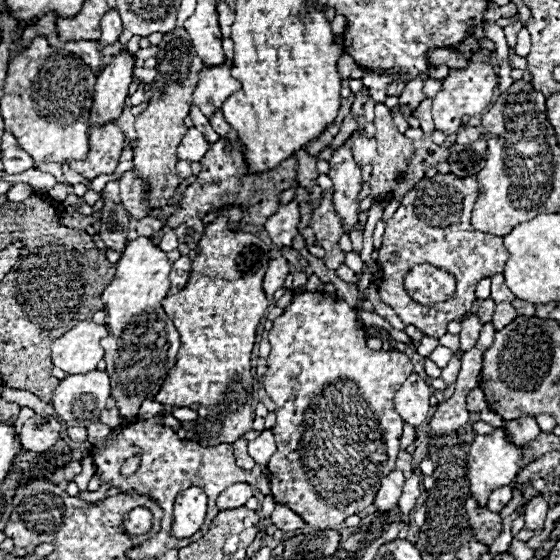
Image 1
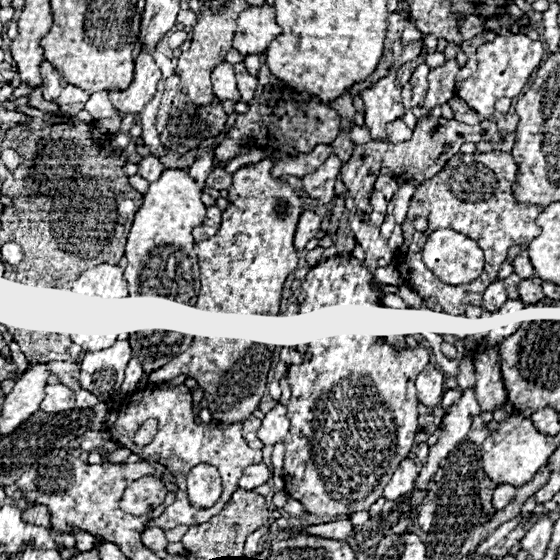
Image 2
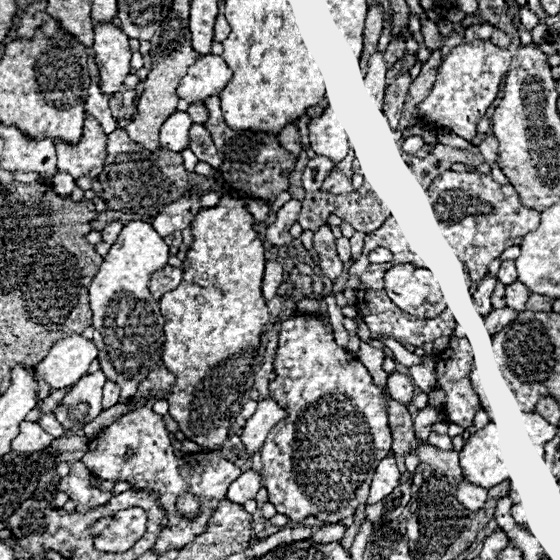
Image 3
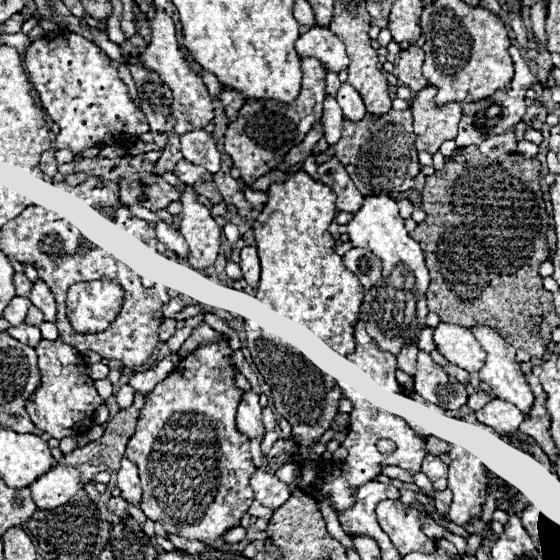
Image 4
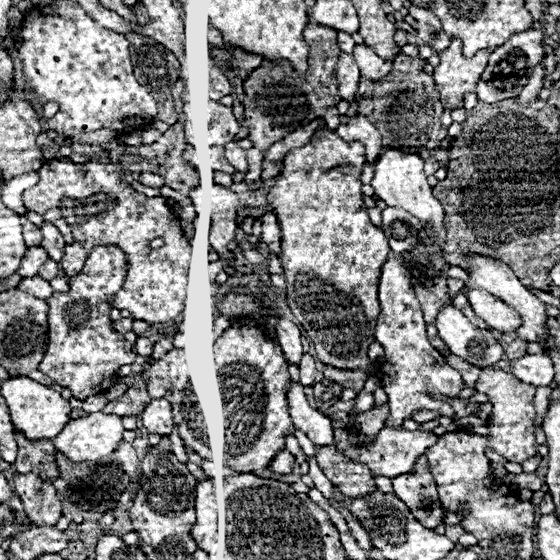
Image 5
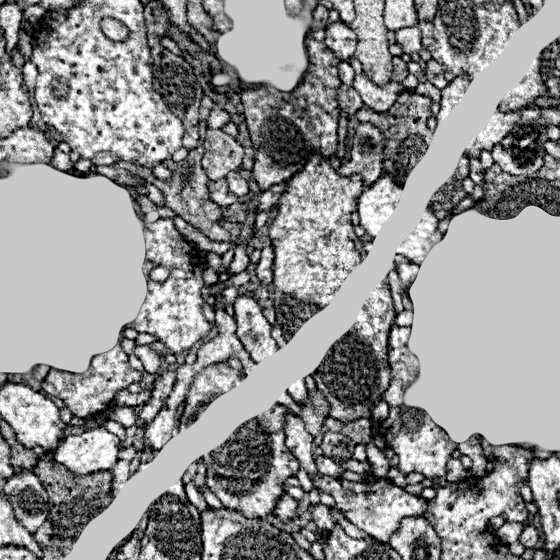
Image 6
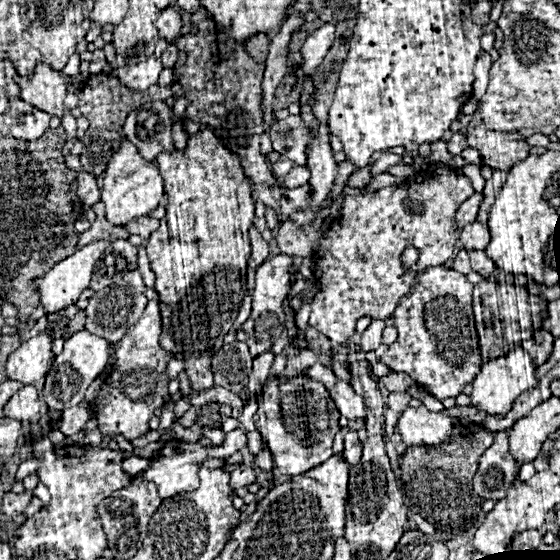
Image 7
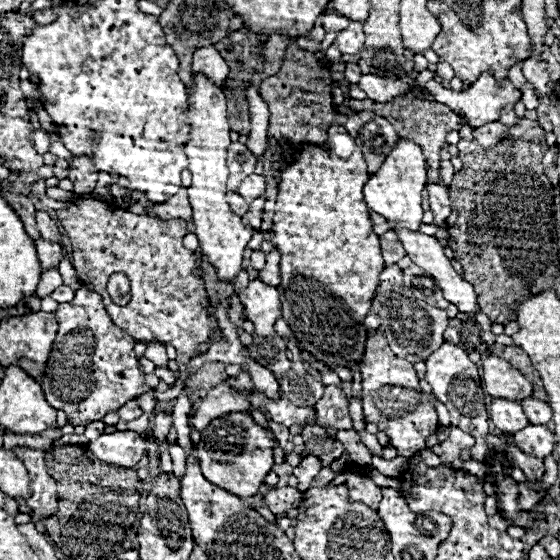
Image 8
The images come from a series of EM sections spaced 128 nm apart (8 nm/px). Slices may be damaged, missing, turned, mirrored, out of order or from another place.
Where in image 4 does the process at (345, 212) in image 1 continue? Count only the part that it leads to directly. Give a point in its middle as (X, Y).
(192, 107)

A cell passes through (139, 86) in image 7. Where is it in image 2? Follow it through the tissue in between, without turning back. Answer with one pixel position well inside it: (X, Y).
(225, 87)

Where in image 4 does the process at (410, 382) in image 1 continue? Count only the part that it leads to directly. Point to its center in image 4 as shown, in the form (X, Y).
(124, 396)

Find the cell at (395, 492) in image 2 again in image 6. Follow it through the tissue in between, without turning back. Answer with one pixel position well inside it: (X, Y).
(158, 432)

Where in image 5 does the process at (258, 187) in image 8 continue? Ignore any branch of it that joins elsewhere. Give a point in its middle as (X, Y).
(234, 155)

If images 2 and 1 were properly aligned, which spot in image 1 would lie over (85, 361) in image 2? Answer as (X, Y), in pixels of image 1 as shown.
(67, 390)

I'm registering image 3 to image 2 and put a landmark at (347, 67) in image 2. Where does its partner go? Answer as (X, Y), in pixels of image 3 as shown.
(294, 113)

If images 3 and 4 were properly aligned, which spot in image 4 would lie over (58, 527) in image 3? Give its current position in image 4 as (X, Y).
(456, 526)

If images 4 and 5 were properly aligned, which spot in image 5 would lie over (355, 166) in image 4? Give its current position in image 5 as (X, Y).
(379, 130)

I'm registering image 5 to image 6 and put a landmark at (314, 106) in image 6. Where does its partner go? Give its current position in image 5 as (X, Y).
(311, 71)

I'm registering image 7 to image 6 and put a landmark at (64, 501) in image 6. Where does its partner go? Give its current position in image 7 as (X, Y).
(458, 483)

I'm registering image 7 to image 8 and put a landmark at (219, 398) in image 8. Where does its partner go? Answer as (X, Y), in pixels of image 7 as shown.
(313, 373)

